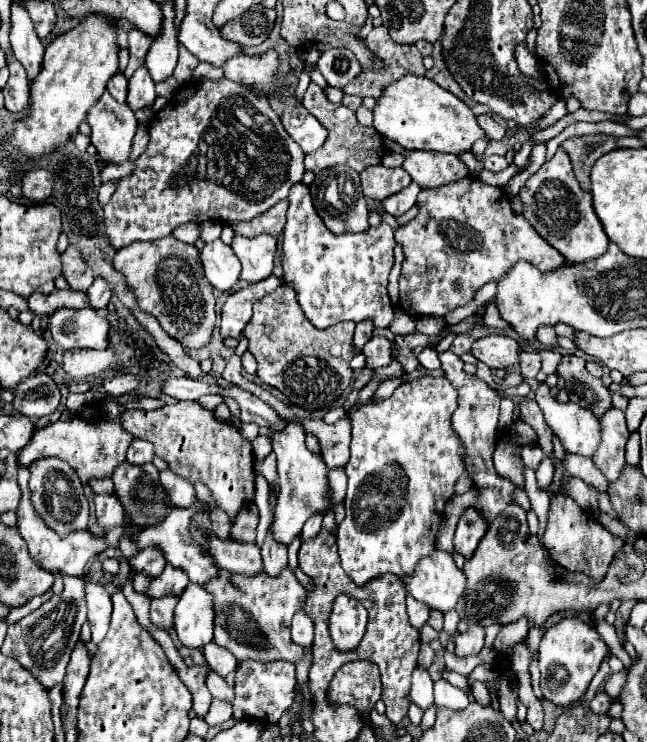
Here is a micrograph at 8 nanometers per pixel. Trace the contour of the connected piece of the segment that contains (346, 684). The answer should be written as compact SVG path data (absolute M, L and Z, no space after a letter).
M372 661L346 663L336 671L328 689L332 703L348 703L358 711L372 711L380 699L380 693L380 673Z

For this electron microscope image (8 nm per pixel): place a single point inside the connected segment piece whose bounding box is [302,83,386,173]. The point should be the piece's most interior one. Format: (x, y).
(348, 142)

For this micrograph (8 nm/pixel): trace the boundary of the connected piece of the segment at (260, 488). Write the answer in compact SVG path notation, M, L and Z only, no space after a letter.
M258 475L255 478L256 494L255 494L255 505L259 510L260 521L258 524L258 535L256 535L256 543L260 545L268 533L268 527L270 526L273 515L272 506L270 505L270 484L266 479Z

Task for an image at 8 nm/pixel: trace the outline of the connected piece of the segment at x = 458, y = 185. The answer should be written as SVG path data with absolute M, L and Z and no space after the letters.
M466 177L436 189L422 189L418 193L416 205L420 209L418 215L394 231L394 239L398 245L402 245L404 251L402 273L398 279L400 309L410 317L444 317L448 311L470 303L474 293L484 283L490 279L498 281L500 275L504 275L504 271L516 263L516 259L524 259L540 271L550 271L564 265L564 257L556 253L554 247L548 245L522 215L514 215L510 211L510 197L502 187L486 185L476 177Z

